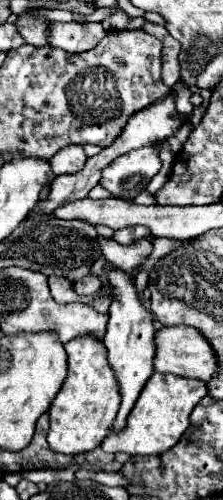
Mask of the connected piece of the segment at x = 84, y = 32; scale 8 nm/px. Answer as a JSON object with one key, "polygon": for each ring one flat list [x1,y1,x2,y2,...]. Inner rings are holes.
{"polygon":[[51,23,51,49,63,49,67,53,83,53,95,47,105,29,99,23]]}

